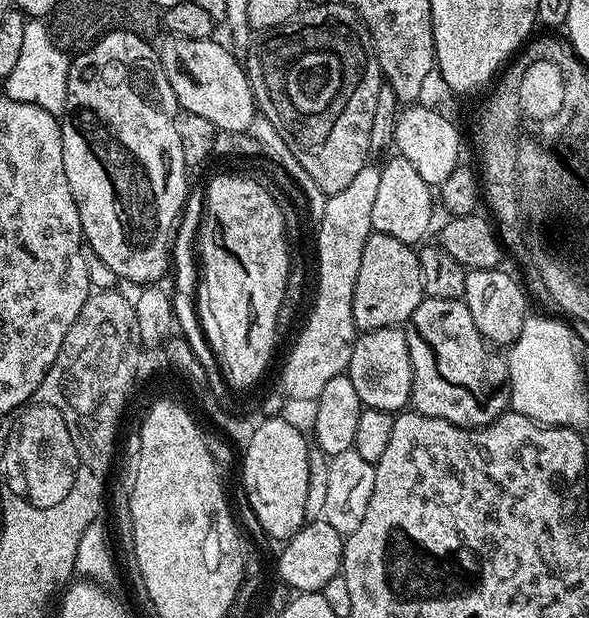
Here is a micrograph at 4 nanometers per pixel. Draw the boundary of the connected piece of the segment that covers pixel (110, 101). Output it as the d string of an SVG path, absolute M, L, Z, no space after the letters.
M107 32L98 43L86 52L73 55L69 63L68 97L60 120L62 134L62 166L66 166L66 182L70 182L70 194L74 194L74 202L80 211L80 230L90 252L106 262L121 280L129 280L137 286L152 286L155 280L165 279L172 259L172 245L176 239L176 230L181 216L184 215L184 204L188 201L190 169L182 158L182 142L178 138L178 105L176 95L164 73L157 49L151 48L149 41L143 36L135 36L132 32Z

